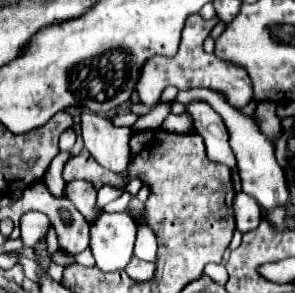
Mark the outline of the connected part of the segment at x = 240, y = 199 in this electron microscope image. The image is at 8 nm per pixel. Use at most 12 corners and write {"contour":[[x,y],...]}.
{"contour":[[244,193],[234,199],[236,229],[248,233],[260,225],[260,207]]}

